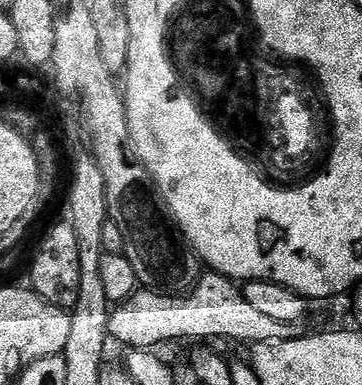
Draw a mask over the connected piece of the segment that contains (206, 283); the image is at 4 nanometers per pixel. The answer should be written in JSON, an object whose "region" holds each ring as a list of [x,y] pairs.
{"region":[[[210,270],[205,274],[199,276],[197,284],[185,294],[167,294],[165,292],[156,292],[153,290],[139,290],[133,292],[128,299],[120,305],[117,305],[110,314],[110,336],[113,339],[118,339],[123,344],[123,349],[126,350],[158,350],[161,344],[170,344],[173,340],[202,340],[198,342],[210,342],[214,340],[239,340],[242,344],[253,346],[255,344],[273,344],[280,340],[295,340],[300,335],[300,328],[298,324],[289,324],[288,322],[275,322],[273,318],[267,318],[262,312],[257,311],[246,300],[245,291],[235,281],[228,276],[222,276],[216,271]]]}

